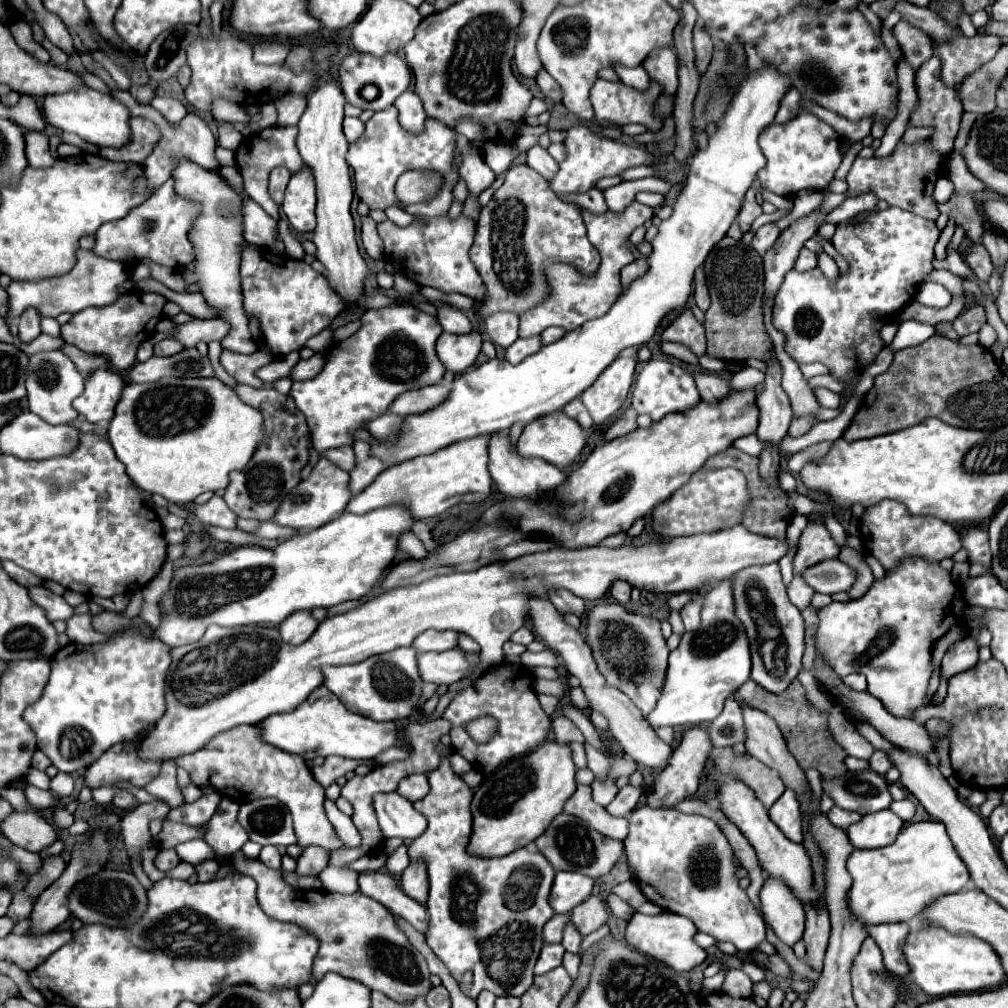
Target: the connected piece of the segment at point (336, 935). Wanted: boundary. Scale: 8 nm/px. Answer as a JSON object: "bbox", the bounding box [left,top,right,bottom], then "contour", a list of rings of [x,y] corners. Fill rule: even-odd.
{"bbox":[233,851,431,1005],"contour":[[[241,851],[235,853],[233,865],[239,873],[257,881],[257,900],[261,909],[277,921],[297,923],[303,929],[317,935],[321,941],[319,953],[313,963],[313,977],[321,979],[327,971],[339,973],[349,979],[357,979],[371,991],[381,991],[393,1001],[409,1005],[431,989],[429,969],[425,957],[409,943],[409,939],[397,929],[387,907],[375,899],[355,891],[351,895],[325,893],[325,891],[299,891],[281,881],[281,873],[269,869],[259,859],[249,859]],[[395,987],[395,989],[383,989]]]}

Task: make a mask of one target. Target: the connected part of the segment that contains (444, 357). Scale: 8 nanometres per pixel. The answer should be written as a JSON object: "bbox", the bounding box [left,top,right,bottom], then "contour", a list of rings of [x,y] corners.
{"bbox":[437,331,481,373],"contour":[[[477,331],[463,333],[463,335],[449,335],[441,333],[437,339],[437,355],[449,371],[463,373],[481,351],[481,337]]]}

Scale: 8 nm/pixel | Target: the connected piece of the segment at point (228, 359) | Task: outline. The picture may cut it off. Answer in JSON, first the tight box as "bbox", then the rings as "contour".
{"bbox":[221,349,273,387],"contour":[[[229,349],[221,351],[221,365],[225,367],[225,371],[235,377],[239,383],[251,385],[251,387],[263,387],[263,381],[257,379],[255,371],[263,365],[267,365],[269,361],[273,361],[273,357],[269,357],[263,351],[257,351],[253,355],[241,355],[241,353],[233,353]]]}

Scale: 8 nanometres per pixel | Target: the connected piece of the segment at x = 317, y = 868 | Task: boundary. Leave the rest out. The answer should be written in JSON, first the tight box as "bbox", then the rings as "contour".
{"bbox":[297,847,329,875],"contour":[[[305,847],[303,855],[297,859],[299,875],[319,875],[329,865],[329,853],[323,847]]]}

